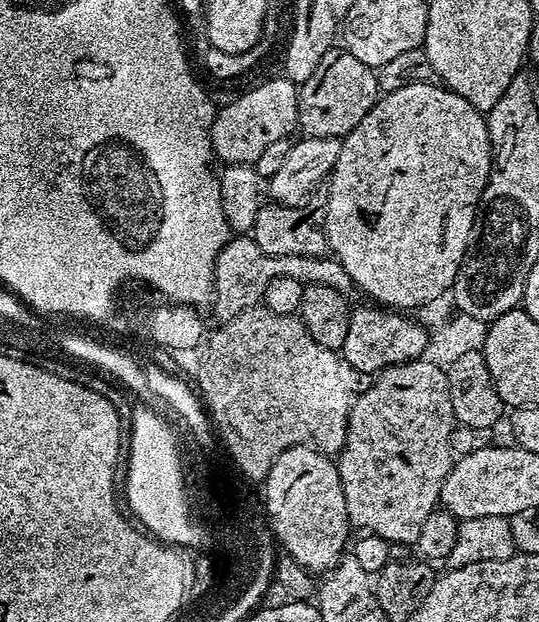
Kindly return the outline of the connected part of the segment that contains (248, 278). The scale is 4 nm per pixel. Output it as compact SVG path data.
M249 234L234 235L219 250L213 259L213 295L211 309L218 316L218 321L224 322L235 318L243 310L258 307L262 303L267 282L271 278L295 278L300 284L315 286L331 286L344 294L354 291L355 285L351 274L343 270L343 266L335 258L325 256L304 256L303 254L283 254L276 256L264 251Z

